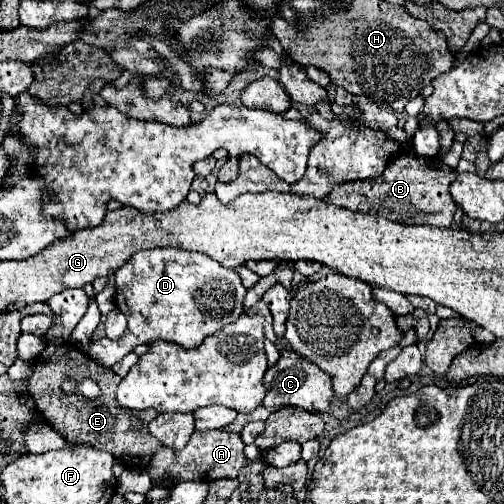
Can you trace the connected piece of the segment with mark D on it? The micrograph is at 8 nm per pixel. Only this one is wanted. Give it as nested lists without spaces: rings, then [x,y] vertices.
[[[162,248],[142,250],[126,262],[116,274],[116,306],[128,318],[126,332],[116,338],[100,338],[90,344],[88,356],[102,366],[114,366],[138,344],[152,344],[156,340],[178,344],[186,350],[198,348],[204,338],[232,324],[244,312],[246,288],[232,268],[224,268],[208,256]]]

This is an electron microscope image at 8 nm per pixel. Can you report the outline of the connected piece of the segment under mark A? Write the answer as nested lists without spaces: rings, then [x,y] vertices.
[[[204,430],[204,432],[194,432],[182,450],[160,448],[150,460],[148,474],[154,482],[168,482],[168,476],[176,482],[180,480],[212,482],[218,478],[236,478],[238,470],[244,464],[246,464],[246,456],[244,456],[244,442],[240,434],[228,434],[224,430]]]

